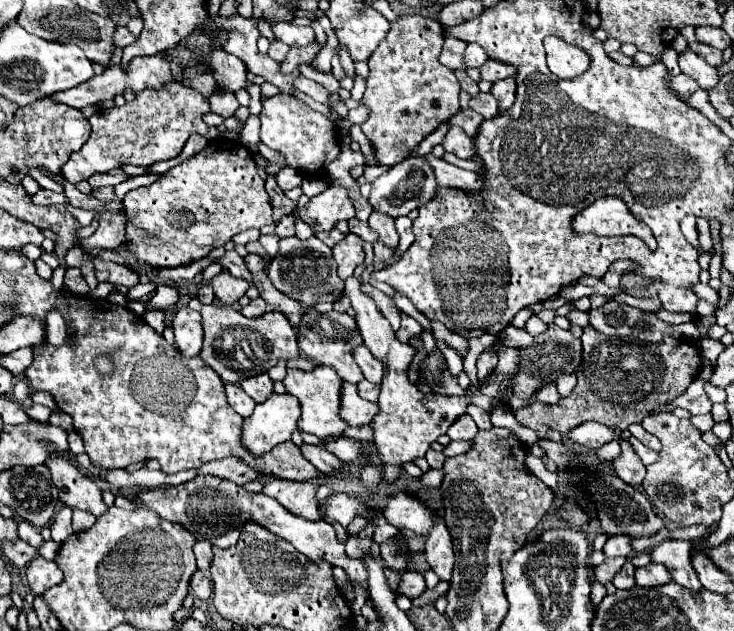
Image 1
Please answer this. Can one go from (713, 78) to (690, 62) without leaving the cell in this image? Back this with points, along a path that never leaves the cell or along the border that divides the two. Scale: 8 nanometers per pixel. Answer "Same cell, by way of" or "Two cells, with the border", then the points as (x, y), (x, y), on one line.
Same cell, by way of (703, 70)

